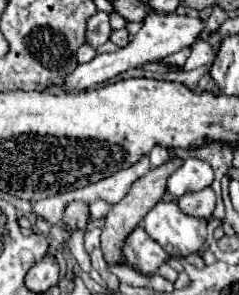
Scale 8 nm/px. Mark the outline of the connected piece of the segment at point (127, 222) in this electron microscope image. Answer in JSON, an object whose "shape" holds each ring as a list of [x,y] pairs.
{"shape":[[[174,157],[174,159],[170,159],[166,165],[148,171],[144,177],[140,177],[140,179],[132,185],[130,193],[128,193],[118,205],[114,205],[114,207],[110,209],[110,213],[108,213],[106,219],[104,219],[104,229],[102,229],[102,253],[104,253],[104,259],[106,259],[108,265],[118,265],[118,263],[122,263],[122,245],[124,245],[126,237],[142,223],[144,215],[162,199],[162,195],[164,195],[164,191],[166,191],[166,181],[168,181],[168,177],[170,177],[180,165],[182,165],[182,159]]]}

